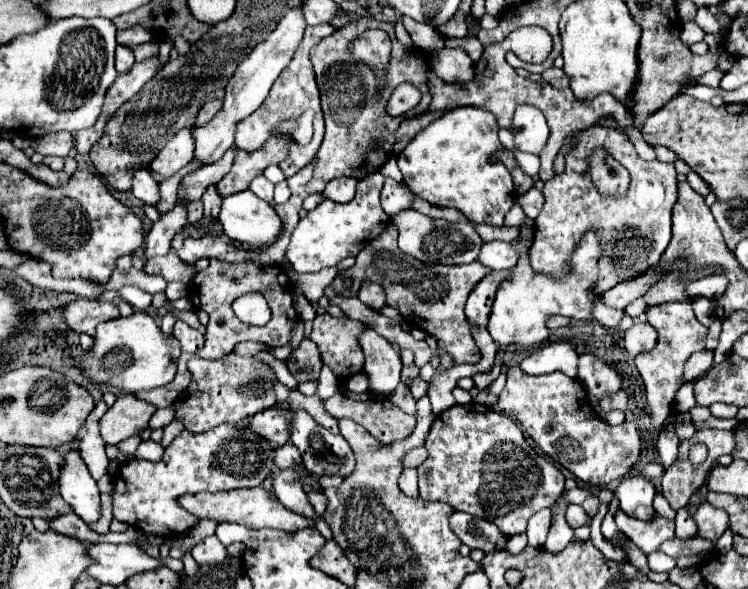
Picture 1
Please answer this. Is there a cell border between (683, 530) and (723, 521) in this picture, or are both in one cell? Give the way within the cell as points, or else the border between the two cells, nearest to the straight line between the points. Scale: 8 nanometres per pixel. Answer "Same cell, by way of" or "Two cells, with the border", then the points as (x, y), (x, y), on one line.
Two cells, with the border (692, 516), (693, 520), (696, 522), (696, 525), (698, 526), (698, 537)

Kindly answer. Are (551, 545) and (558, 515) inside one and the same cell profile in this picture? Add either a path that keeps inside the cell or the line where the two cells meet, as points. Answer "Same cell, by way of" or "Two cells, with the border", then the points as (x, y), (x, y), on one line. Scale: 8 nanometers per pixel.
Same cell, by way of (561, 530)

